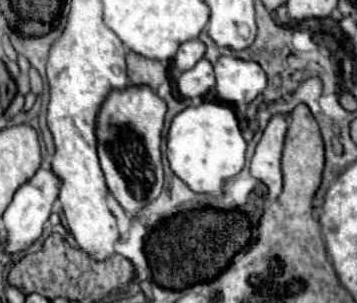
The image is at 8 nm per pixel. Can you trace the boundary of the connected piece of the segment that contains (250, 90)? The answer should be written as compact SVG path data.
M219 57L215 65L217 97L227 105L249 105L267 87L267 75L255 61Z

